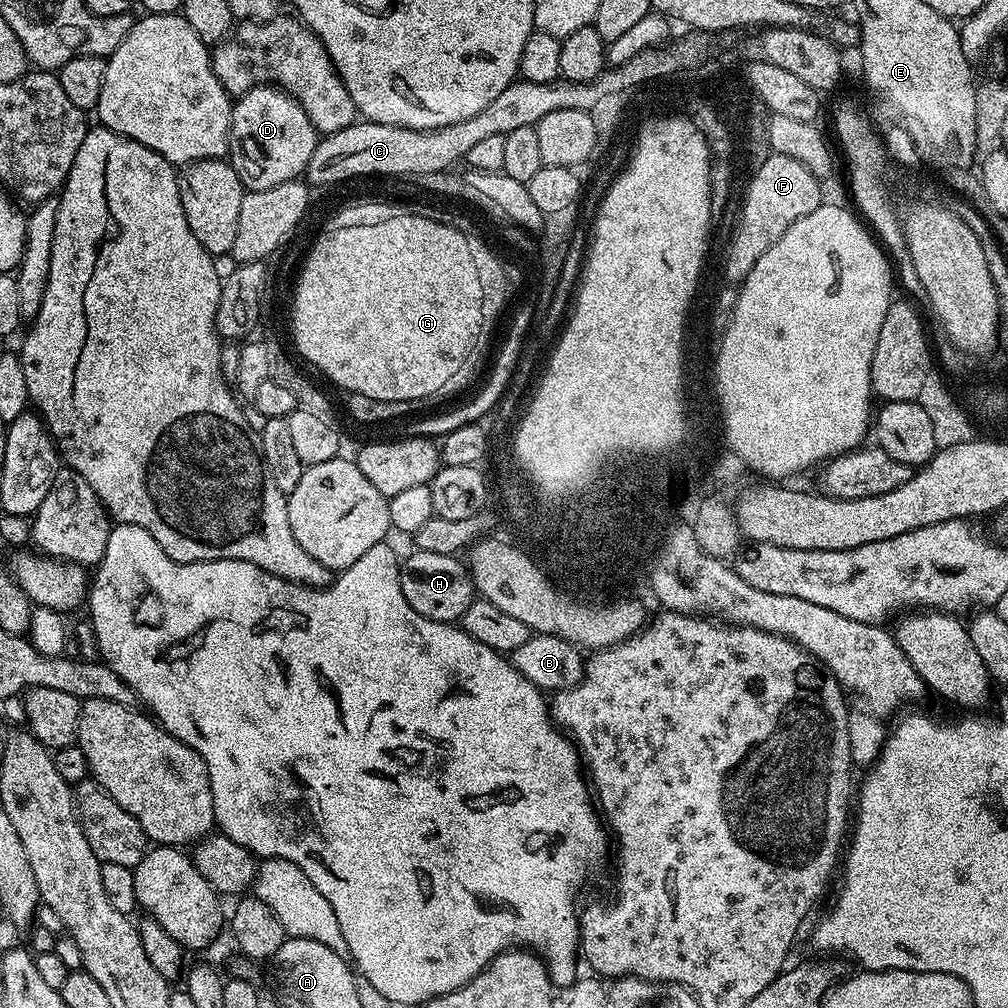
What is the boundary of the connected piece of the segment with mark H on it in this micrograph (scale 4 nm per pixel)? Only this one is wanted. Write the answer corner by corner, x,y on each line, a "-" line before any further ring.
412,550
405,560
403,557
398,575
402,594
406,594
406,602
410,602
410,606
414,606
418,614
431,620
443,624
459,621
473,602
472,576
468,573
467,563
456,556

